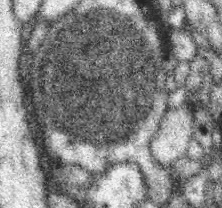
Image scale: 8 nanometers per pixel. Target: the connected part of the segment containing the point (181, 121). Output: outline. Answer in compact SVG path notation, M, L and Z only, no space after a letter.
M182 106L164 113L149 147L152 158L161 169L167 169L187 153L187 145L194 131L195 122L188 107Z

